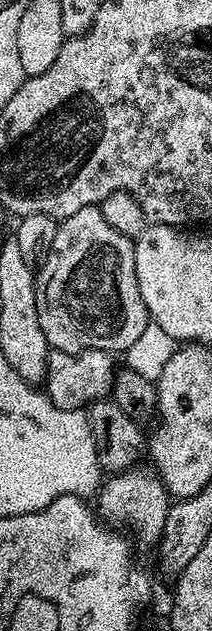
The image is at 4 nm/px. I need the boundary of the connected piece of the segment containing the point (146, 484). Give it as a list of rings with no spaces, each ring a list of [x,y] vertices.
[[[144,467],[126,468],[109,475],[95,493],[94,501],[96,500],[95,507],[99,515],[109,525],[120,530],[129,528],[130,531],[136,532],[137,545],[140,543],[144,548],[155,549],[164,534],[170,497],[166,486],[155,471],[151,467]]]

